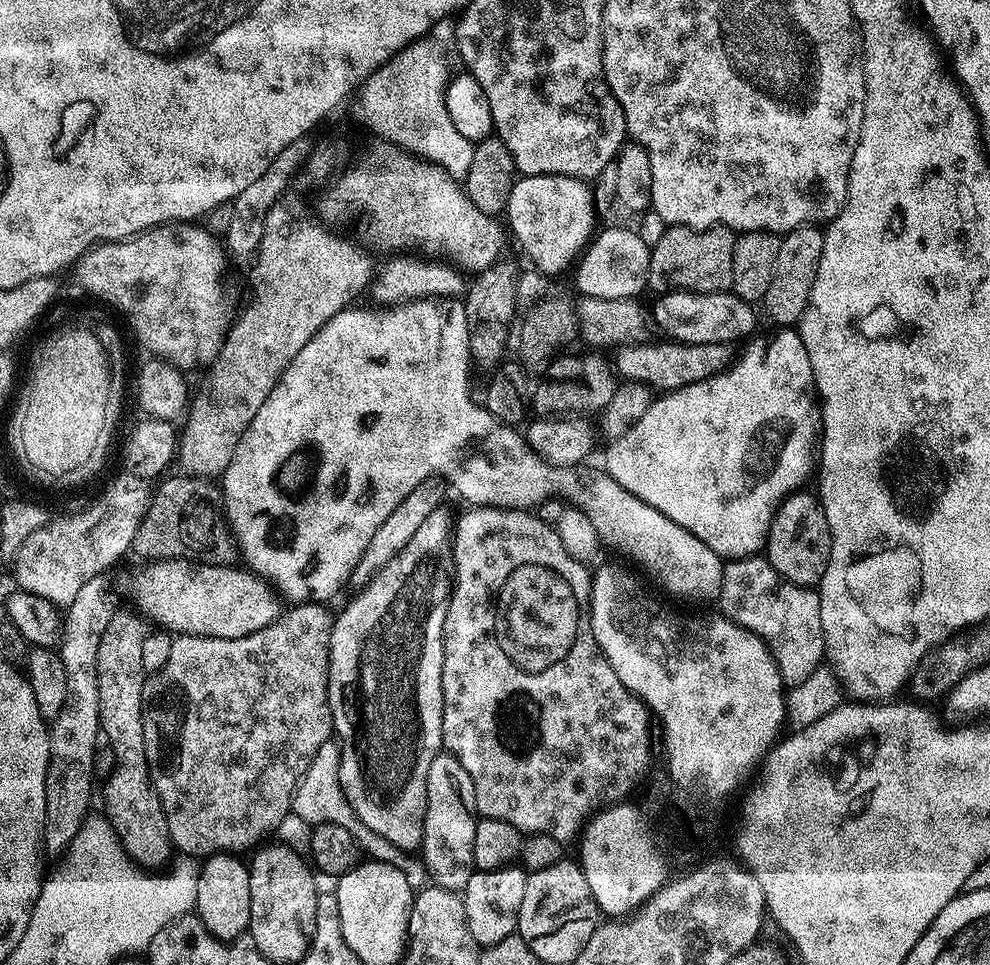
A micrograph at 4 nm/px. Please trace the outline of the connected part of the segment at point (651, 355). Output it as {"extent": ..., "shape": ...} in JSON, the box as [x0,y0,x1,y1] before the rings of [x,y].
{"extent":[617,340,731,392],"shape":[[[661,340],[658,344],[634,342],[617,347],[617,375],[626,382],[647,386],[656,392],[672,391],[694,382],[704,381],[725,371],[731,363],[731,347],[724,343],[682,343],[680,341]]]}

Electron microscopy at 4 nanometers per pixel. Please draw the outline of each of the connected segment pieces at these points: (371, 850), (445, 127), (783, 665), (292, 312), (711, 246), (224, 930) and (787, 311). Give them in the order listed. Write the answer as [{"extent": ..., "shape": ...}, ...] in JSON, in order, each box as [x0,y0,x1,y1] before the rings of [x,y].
[{"extent":[292,739,430,890],"shape":[[[335,739],[322,742],[318,754],[314,754],[306,774],[300,779],[300,785],[296,788],[296,796],[292,799],[292,812],[298,818],[305,820],[309,826],[337,824],[346,830],[350,830],[350,834],[356,839],[357,845],[363,851],[365,848],[371,859],[381,860],[398,870],[402,870],[406,882],[410,882],[410,886],[414,890],[429,887],[430,877],[423,863],[411,853],[404,852],[398,846],[386,842],[386,838],[382,838],[382,834],[374,834],[374,830],[367,828],[350,806],[350,802],[340,785],[340,745]]]},{"extent":[360,35,475,182],"shape":[[[433,35],[420,37],[414,43],[392,56],[382,67],[367,77],[360,88],[360,104],[363,121],[377,129],[378,134],[392,138],[396,146],[405,153],[425,160],[427,163],[438,164],[448,175],[462,182],[470,172],[471,159],[475,143],[463,137],[454,127],[450,114],[446,111],[444,90],[450,79],[448,58],[445,46]]]},{"extent":[718,555,826,685],"shape":[[[763,555],[725,563],[718,608],[736,624],[763,638],[780,667],[785,685],[805,683],[822,665],[826,653],[819,591],[783,580]]]},{"extent":[178,202,374,477],"shape":[[[284,202],[273,205],[265,214],[261,244],[251,261],[252,273],[248,276],[248,301],[240,312],[240,317],[232,324],[228,337],[220,344],[220,353],[204,380],[200,394],[191,401],[186,416],[188,425],[182,428],[182,439],[178,444],[178,458],[184,462],[183,471],[194,476],[215,477],[228,469],[228,463],[246,434],[246,426],[254,422],[262,402],[270,398],[270,390],[282,378],[286,366],[294,362],[298,350],[334,318],[334,314],[344,311],[366,289],[374,279],[372,260],[355,244],[355,239],[339,232],[322,230],[311,226],[304,214],[287,208]]]},{"extent":[648,226,737,294],"shape":[[[668,226],[658,244],[650,248],[648,288],[656,294],[669,290],[727,292],[734,274],[734,244],[737,233],[730,228],[685,228]]]},{"extent":[195,852,250,940],"shape":[[[218,852],[215,856],[209,856],[203,861],[204,864],[196,876],[196,906],[195,915],[208,930],[219,940],[239,940],[248,931],[250,922],[250,874],[248,864],[240,861],[241,857],[236,854]]]},{"extent":[762,224,824,326],"shape":[[[803,224],[792,232],[783,233],[778,246],[778,263],[774,265],[774,278],[762,301],[762,307],[776,326],[799,325],[806,306],[812,303],[814,278],[818,278],[823,245],[824,233],[814,224]]]}]

